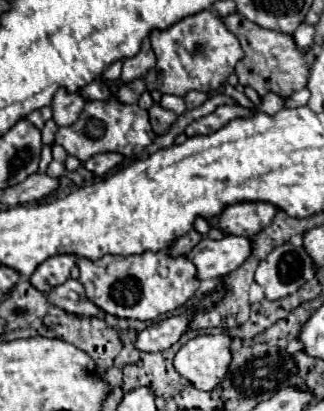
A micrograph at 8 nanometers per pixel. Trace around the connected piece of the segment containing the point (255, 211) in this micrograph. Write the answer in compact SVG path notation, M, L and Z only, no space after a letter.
M243 201L223 209L219 215L219 227L227 235L253 237L265 229L275 215L277 207L267 201Z

